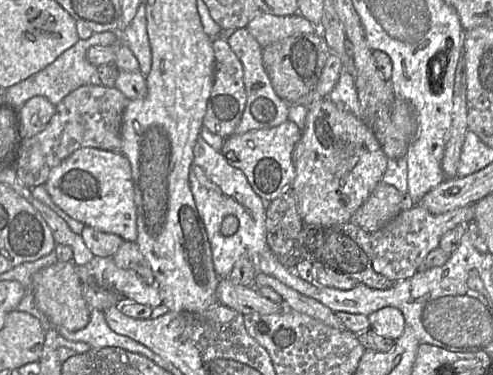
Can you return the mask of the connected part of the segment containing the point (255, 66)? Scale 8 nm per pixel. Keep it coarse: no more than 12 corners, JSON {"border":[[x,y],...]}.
{"border":[[246,27],[227,42],[242,62],[247,93],[235,134],[288,120],[262,46]]}

